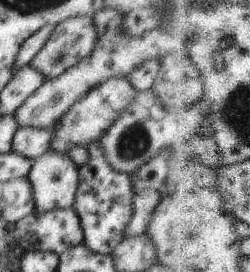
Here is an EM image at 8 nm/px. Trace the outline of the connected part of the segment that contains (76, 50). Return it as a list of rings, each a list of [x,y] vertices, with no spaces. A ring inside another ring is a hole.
[[[77,16],[59,22],[53,29],[53,33],[41,48],[41,51],[29,61],[31,67],[35,67],[43,73],[45,81],[55,79],[67,69],[75,67],[84,57],[90,56],[97,39],[95,24],[89,16]]]

